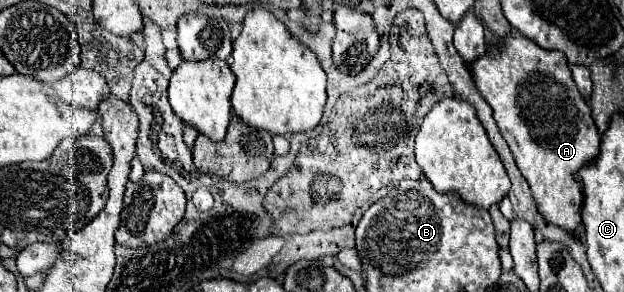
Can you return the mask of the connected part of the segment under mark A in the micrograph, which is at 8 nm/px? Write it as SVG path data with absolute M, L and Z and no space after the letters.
M514 34L506 38L506 42L500 42L500 46L490 46L488 52L472 64L472 76L480 94L492 106L494 120L504 140L508 142L522 176L530 184L532 198L538 206L538 212L550 224L560 226L568 230L570 234L574 234L582 222L580 218L582 190L580 190L576 174L578 170L582 170L584 166L588 166L590 162L598 158L600 134L590 116L590 106L586 104L586 100L578 94L578 88L574 86L566 56L558 50L544 50L538 44L530 42L528 38Z

